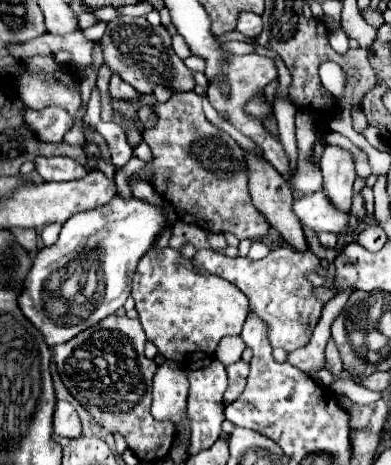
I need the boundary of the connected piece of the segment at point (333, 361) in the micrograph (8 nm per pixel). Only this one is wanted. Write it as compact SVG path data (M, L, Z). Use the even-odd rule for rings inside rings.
M330 340L328 342L328 346L326 346L326 368L330 370L330 372L338 372L340 374L340 370L342 370L342 362L340 362L340 354L338 354L338 350L336 350L336 346L334 346L334 342Z

